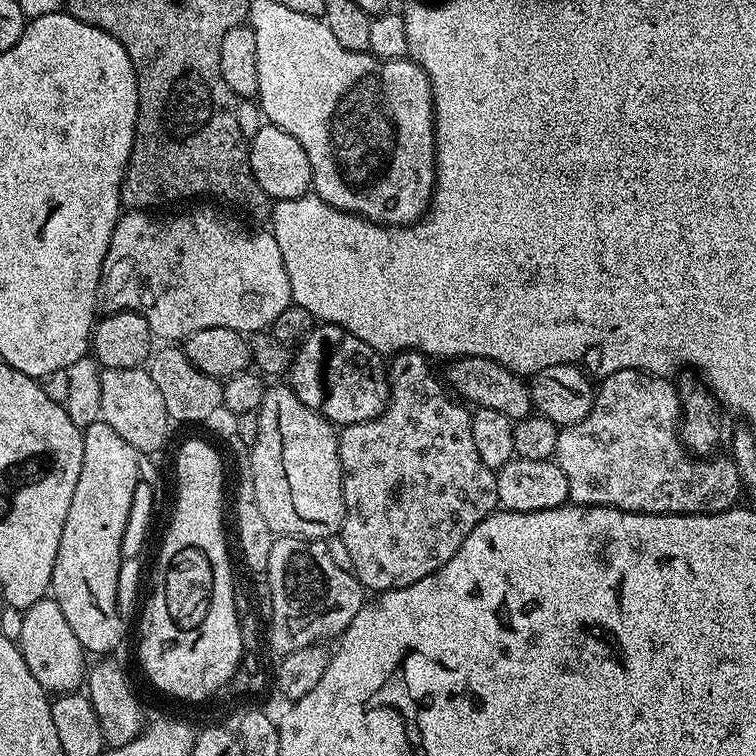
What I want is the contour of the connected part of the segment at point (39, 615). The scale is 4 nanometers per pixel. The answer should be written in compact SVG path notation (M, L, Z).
M51 598L38 602L26 613L23 613L22 634L18 647L24 655L26 666L30 666L30 674L38 678L44 691L49 694L67 694L75 692L86 680L86 653L78 642L74 630L70 630L70 622L66 622L66 614L62 614L62 606Z

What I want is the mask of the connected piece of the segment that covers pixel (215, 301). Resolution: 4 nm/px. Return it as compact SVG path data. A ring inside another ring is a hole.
M121 203L116 210L116 217L110 226L110 234L104 251L104 261L100 264L100 273L94 282L92 306L104 318L118 316L140 316L153 330L158 330L158 336L164 342L187 342L193 340L211 328L233 328L245 334L259 333L261 330L271 329L277 315L286 310L286 306L293 303L290 274L286 274L286 258L282 258L282 246L278 246L278 238L270 230L267 222L255 224L255 219L240 218L235 220L224 212L211 212L208 208L188 208L185 212L172 212L169 216L151 216L151 211L135 204Z

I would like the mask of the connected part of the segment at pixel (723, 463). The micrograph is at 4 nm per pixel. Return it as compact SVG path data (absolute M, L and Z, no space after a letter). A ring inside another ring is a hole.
M633 368L618 370L614 374L603 377L595 389L596 397L592 403L590 414L582 418L582 422L560 428L558 434L558 446L554 457L556 465L566 474L566 486L570 486L569 501L574 504L589 504L590 506L606 506L607 508L621 508L627 512L645 512L646 514L658 514L659 516L681 516L682 514L702 514L703 512L724 512L727 508L737 507L736 500L742 493L742 483L739 470L733 459L727 455L713 455L711 458L697 458L689 454L684 445L680 443L680 393L671 379L654 376L651 372L639 372Z

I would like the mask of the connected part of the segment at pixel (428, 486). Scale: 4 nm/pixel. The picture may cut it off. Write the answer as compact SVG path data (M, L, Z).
M412 368L395 369L394 372L394 407L387 416L383 416L381 420L375 420L373 424L350 424L340 428L340 493L342 494L342 522L340 523L340 531L338 538L342 542L342 547L346 549L346 554L350 558L350 562L354 562L354 576L361 585L365 584L365 589L375 590L378 588L397 588L403 584L408 584L414 578L418 578L423 572L432 565L439 563L445 556L449 556L458 542L462 542L462 538L466 538L466 532L470 530L470 526L474 526L474 522L478 522L480 516L490 516L498 508L498 482L496 481L496 472L486 466L486 462L482 462L482 454L478 454L478 450L474 450L474 441L470 438L470 430L468 429L467 419L463 415L460 416L451 408L449 397L441 392L439 388L428 381L427 375L415 372Z

